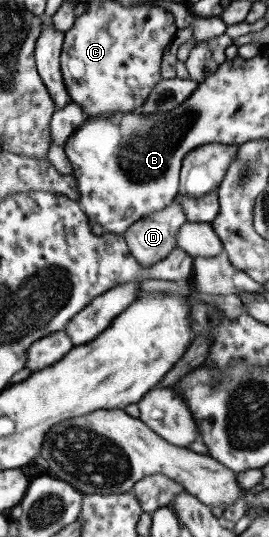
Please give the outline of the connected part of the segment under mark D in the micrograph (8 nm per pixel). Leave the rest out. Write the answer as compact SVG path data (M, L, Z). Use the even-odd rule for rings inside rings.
M171 201L159 212L134 222L122 237L134 260L142 266L150 266L176 248L176 232L186 222L180 202Z

